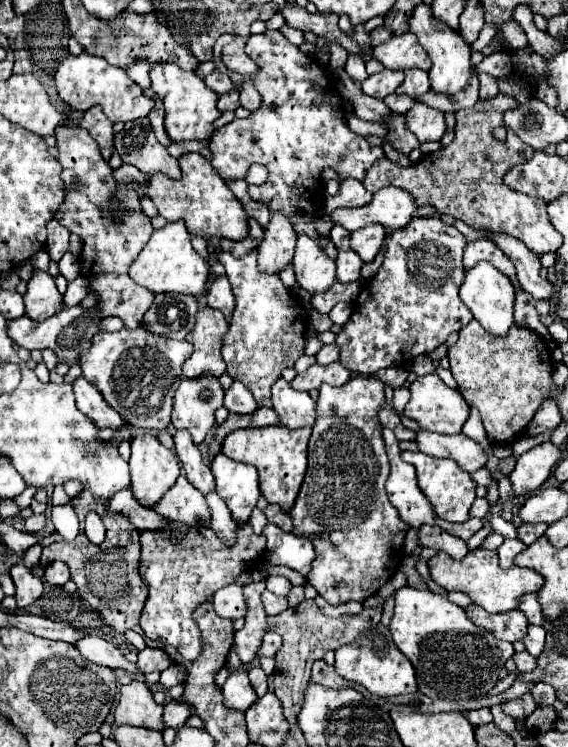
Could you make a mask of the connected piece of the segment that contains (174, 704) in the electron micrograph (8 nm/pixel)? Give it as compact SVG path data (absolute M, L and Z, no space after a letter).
M169 701L167 705L164 705L163 723L165 723L165 727L179 729L185 725L189 715L191 715L189 705L185 705L183 701Z

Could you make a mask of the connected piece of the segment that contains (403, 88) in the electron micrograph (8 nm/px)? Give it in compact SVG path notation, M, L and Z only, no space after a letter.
M407 69L403 83L397 87L397 93L405 93L413 99L419 99L427 91L431 91L431 83L427 71L423 69Z

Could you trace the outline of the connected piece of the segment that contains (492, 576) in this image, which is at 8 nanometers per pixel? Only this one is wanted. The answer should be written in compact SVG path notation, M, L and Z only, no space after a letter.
M475 549L467 557L455 561L447 553L437 553L433 559L429 559L429 569L431 569L431 579L445 587L447 591L463 591L467 593L477 605L481 605L489 613L505 613L517 609L519 601L527 593L537 593L545 579L533 569L523 569L523 567L511 567L511 569L501 569L497 551L487 551L487 549Z

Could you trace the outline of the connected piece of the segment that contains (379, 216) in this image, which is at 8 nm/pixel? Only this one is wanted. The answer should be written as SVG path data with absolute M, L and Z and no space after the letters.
M389 185L377 191L371 203L357 209L335 209L331 211L331 221L345 227L347 231L357 231L371 223L381 223L383 227L405 227L417 215L417 203L409 191Z

